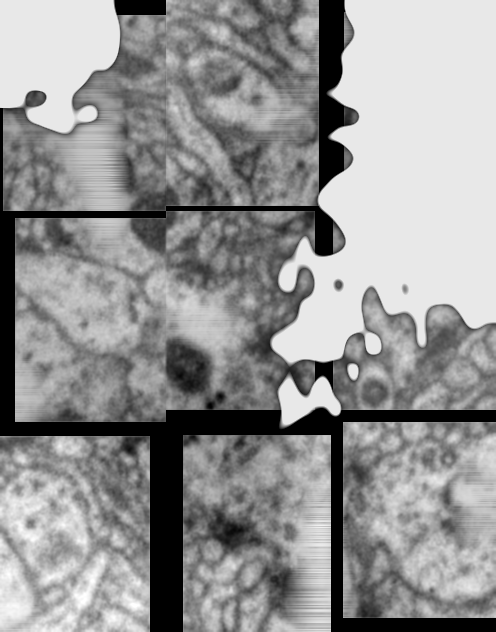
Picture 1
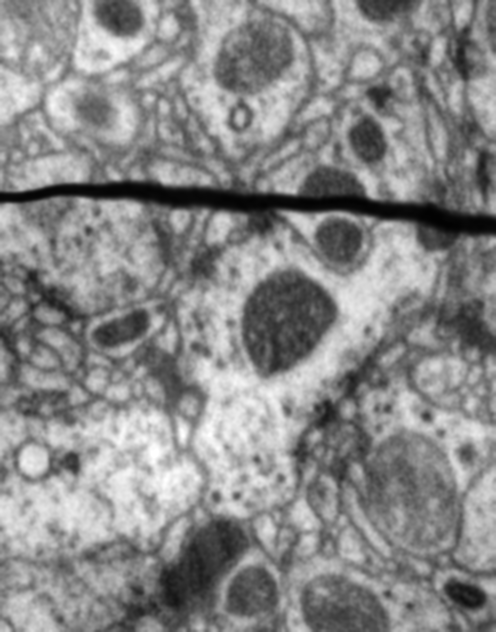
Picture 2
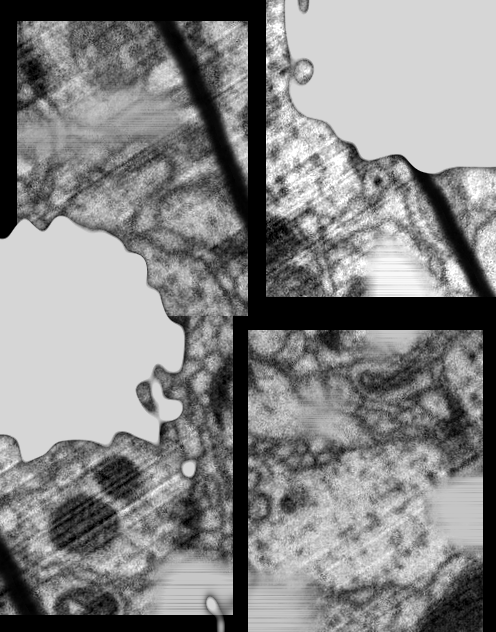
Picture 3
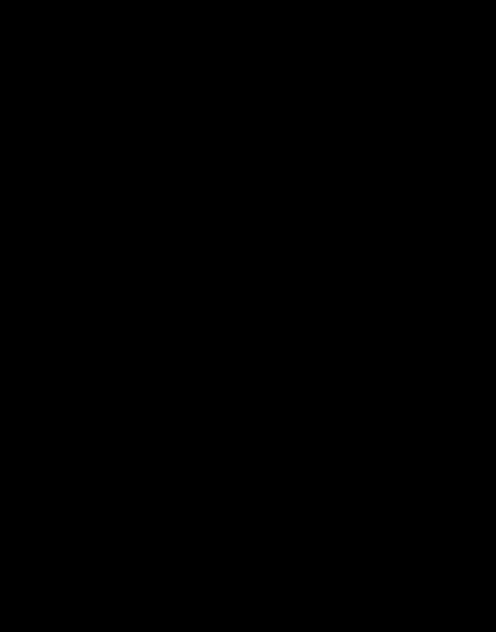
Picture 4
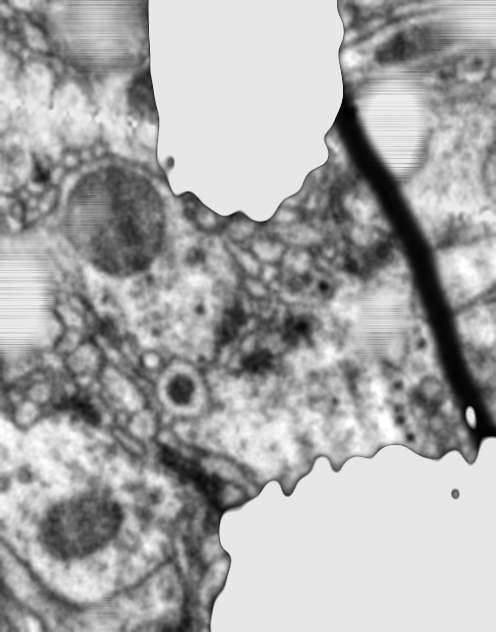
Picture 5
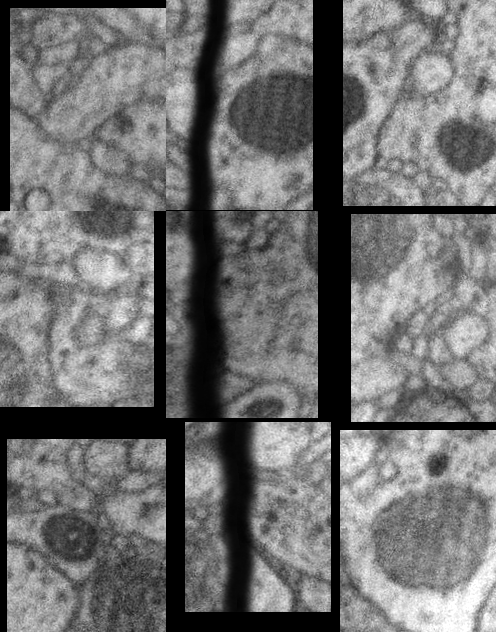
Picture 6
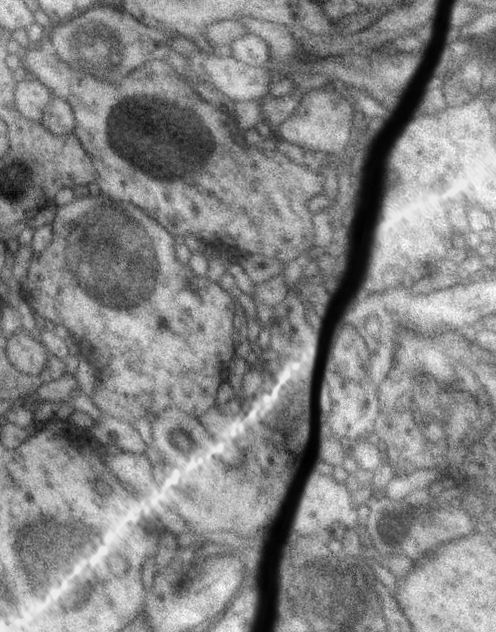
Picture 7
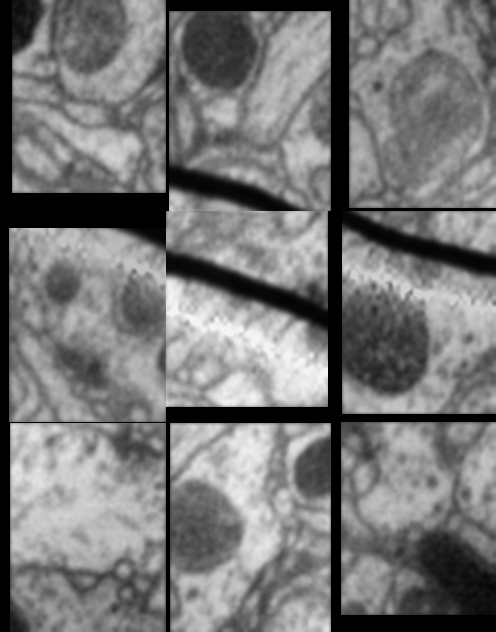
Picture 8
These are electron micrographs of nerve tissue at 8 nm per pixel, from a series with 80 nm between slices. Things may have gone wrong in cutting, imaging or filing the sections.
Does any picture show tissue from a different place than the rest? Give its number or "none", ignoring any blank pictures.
none

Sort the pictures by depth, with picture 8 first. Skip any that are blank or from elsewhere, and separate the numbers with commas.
8, 3, 2, 1, 5, 7, 6

